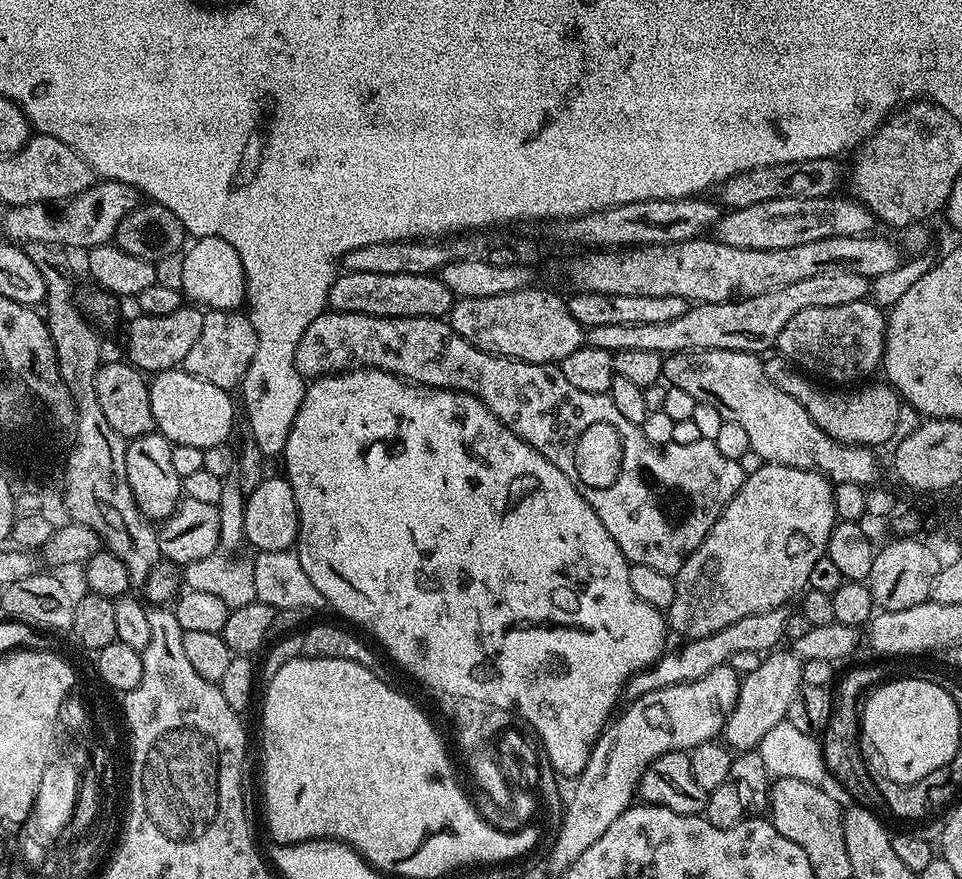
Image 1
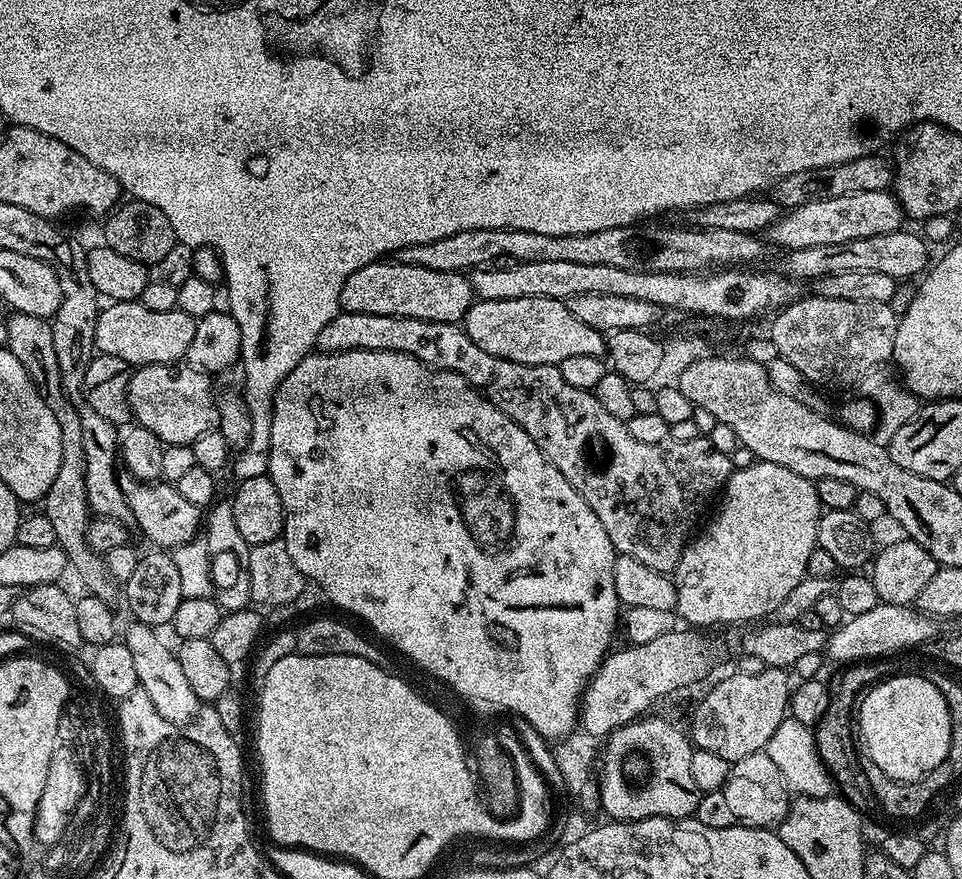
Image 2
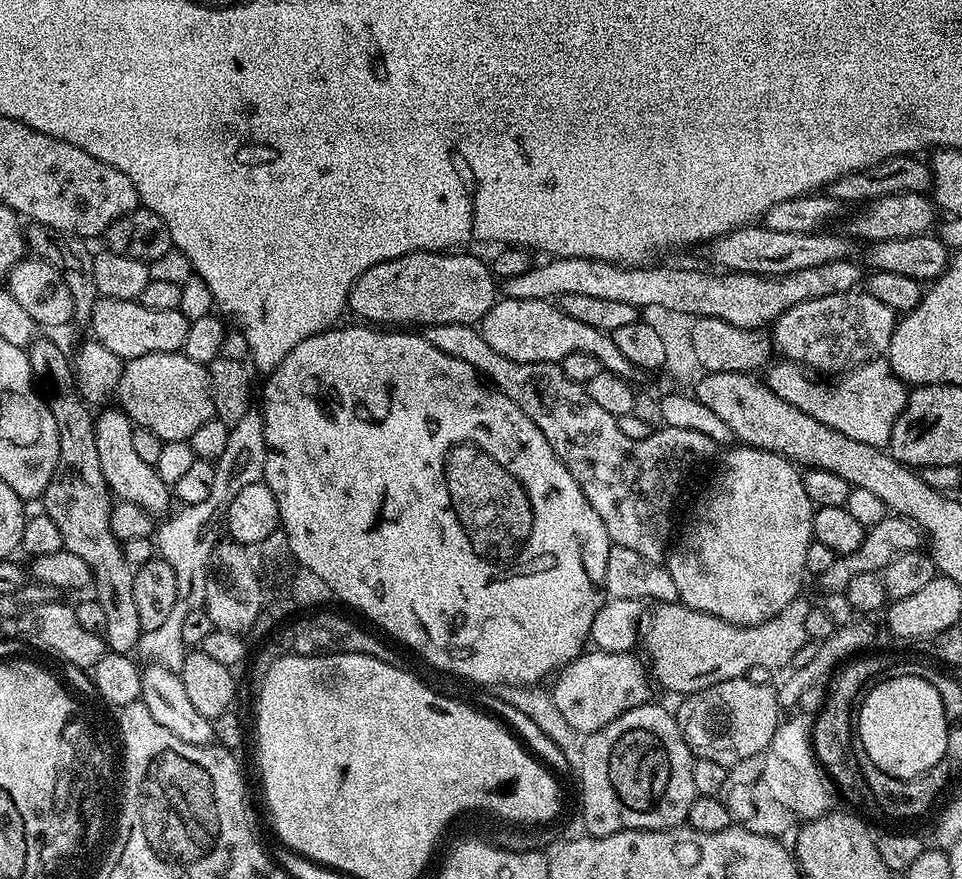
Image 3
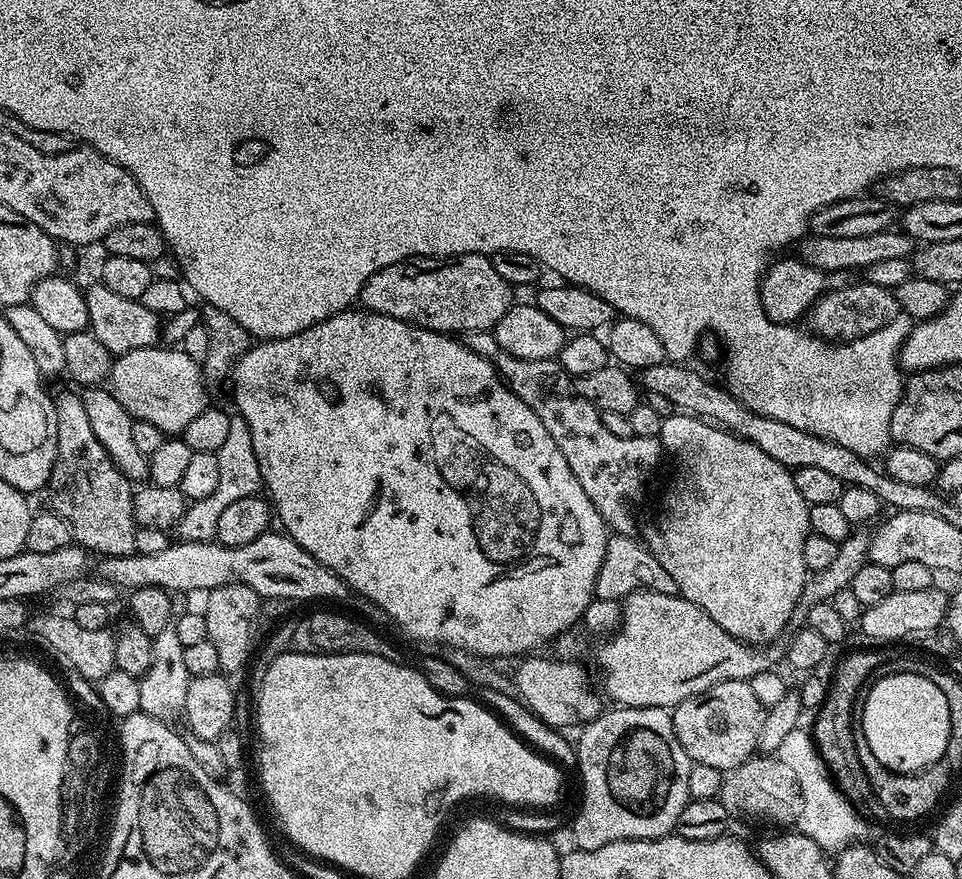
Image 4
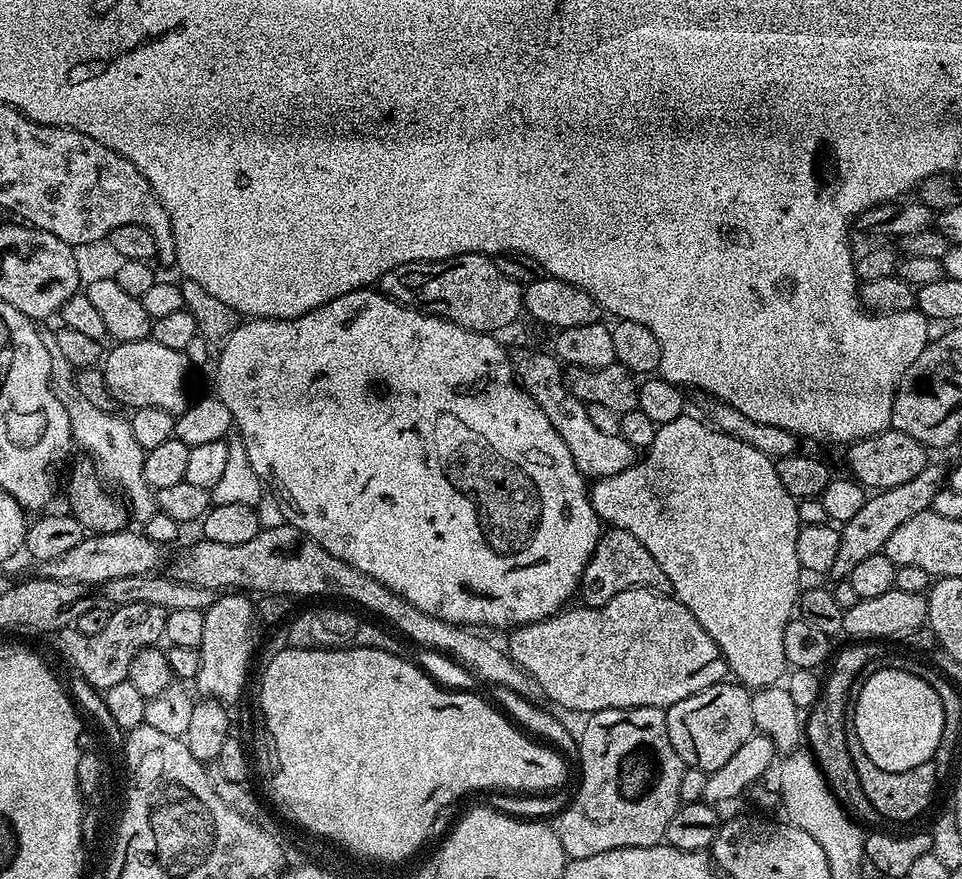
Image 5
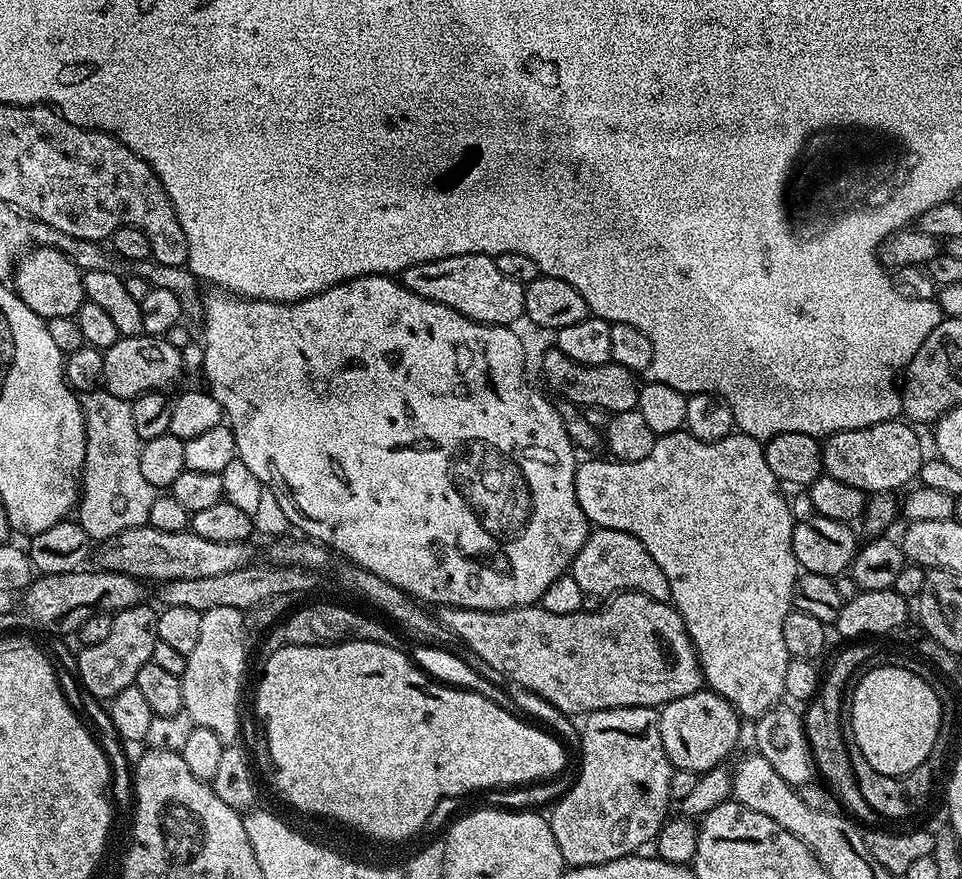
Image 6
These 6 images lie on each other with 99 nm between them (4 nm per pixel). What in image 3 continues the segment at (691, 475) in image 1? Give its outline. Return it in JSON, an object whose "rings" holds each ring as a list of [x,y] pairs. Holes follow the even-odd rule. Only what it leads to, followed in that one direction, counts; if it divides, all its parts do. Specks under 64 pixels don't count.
{"rings":[[[434,324],[427,329],[426,337],[430,346],[436,346],[438,350],[442,350],[442,354],[450,354],[450,358],[462,358],[462,362],[470,362],[470,366],[474,366],[474,370],[485,381],[491,382],[499,392],[506,394],[506,398],[510,398],[510,402],[514,402],[514,406],[518,406],[518,410],[522,410],[522,414],[526,414],[526,418],[530,418],[530,422],[534,422],[534,426],[538,426],[538,430],[546,434],[546,442],[550,442],[554,454],[558,454],[566,470],[570,470],[582,494],[586,494],[590,506],[594,506],[598,518],[602,518],[602,526],[606,526],[606,534],[613,544],[635,550],[647,560],[660,562],[665,559],[673,539],[672,511],[684,488],[684,479],[695,464],[717,455],[718,445],[711,438],[698,430],[665,426],[657,427],[644,441],[626,438],[618,430],[616,417],[606,414],[606,410],[602,410],[602,406],[598,406],[598,402],[590,398],[585,385],[566,378],[559,364],[514,362],[510,358],[502,358],[502,354],[490,350],[479,327],[470,324]]]}

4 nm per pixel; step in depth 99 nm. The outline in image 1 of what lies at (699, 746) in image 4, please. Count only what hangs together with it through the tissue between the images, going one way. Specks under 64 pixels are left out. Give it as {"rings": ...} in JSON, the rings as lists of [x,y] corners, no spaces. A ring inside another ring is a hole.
{"rings":[[[773,650],[767,653],[761,659],[758,670],[754,670],[740,681],[738,698],[726,718],[722,733],[723,743],[733,753],[739,754],[755,749],[773,726],[778,726],[783,720],[788,719],[790,701],[804,683],[802,678],[804,661],[791,650],[780,651]]]}

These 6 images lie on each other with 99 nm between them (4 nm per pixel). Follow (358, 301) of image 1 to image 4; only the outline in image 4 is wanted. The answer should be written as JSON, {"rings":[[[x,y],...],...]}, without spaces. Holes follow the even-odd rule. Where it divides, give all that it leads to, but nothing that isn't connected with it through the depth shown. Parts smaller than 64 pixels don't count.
{"rings":[[[471,252],[461,256],[413,256],[411,260],[394,262],[378,274],[370,274],[360,291],[359,303],[367,311],[386,314],[398,318],[407,324],[419,328],[428,328],[431,332],[445,334],[463,334],[465,332],[491,332],[497,322],[510,310],[514,303],[514,289],[494,271],[491,259],[487,255]]]}

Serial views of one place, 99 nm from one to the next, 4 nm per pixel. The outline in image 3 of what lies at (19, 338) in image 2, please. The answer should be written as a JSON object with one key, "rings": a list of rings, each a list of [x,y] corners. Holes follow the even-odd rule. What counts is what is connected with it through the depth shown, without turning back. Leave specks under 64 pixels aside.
{"rings":[[[37,338],[26,349],[28,361],[32,367],[33,377],[42,393],[45,402],[48,403],[50,414],[54,414],[54,422],[58,426],[58,462],[50,482],[46,486],[42,497],[42,510],[50,518],[62,534],[64,551],[70,554],[78,554],[78,558],[86,561],[90,566],[94,581],[94,599],[102,606],[106,617],[106,630],[103,638],[109,652],[123,652],[132,654],[137,651],[140,642],[140,619],[138,618],[138,602],[134,590],[134,578],[136,573],[128,563],[124,561],[124,546],[122,541],[110,530],[110,516],[114,497],[108,489],[106,478],[102,478],[102,465],[98,463],[98,445],[94,442],[94,412],[89,405],[80,399],[80,392],[76,389],[76,373],[72,371],[72,360],[52,340]]]}

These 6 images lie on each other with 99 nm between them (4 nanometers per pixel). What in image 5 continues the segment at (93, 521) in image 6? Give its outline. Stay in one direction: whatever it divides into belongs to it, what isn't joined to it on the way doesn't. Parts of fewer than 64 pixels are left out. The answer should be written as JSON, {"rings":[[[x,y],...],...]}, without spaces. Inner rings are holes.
{"rings":[[[55,342],[49,343],[47,347],[50,354],[50,382],[54,398],[62,402],[62,410],[66,410],[70,418],[70,430],[75,445],[95,464],[96,471],[99,472],[100,479],[105,485],[111,486],[119,493],[133,521],[143,522],[146,518],[150,518],[158,511],[156,497],[154,489],[144,480],[142,466],[145,451],[134,439],[134,430],[130,430],[130,419],[115,416],[112,410],[99,408],[94,406],[94,402],[89,402],[76,385],[77,369],[72,368],[70,362],[66,362],[62,350],[58,350]]]}

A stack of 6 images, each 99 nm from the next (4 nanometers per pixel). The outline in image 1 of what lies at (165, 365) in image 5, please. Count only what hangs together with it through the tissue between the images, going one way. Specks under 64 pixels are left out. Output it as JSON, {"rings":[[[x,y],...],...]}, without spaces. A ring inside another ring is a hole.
{"rings":[[[183,367],[171,368],[165,372],[155,373],[151,377],[150,383],[148,385],[148,393],[150,394],[150,414],[154,414],[154,422],[156,423],[155,431],[161,432],[170,443],[181,444],[182,446],[198,446],[199,448],[205,449],[210,446],[218,446],[219,444],[227,444],[233,438],[232,427],[236,424],[236,410],[238,414],[238,408],[232,405],[232,395],[233,393],[227,388],[219,388],[218,386],[213,386],[211,382],[202,382],[202,378],[194,378],[194,374],[185,372]]]}

